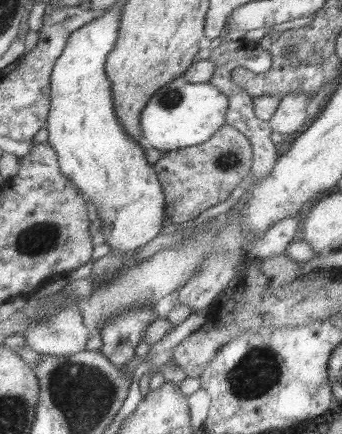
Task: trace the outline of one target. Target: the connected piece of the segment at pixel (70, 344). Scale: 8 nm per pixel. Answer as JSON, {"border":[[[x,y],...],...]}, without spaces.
{"border":[[[69,304],[52,313],[48,319],[40,319],[34,327],[28,327],[23,337],[24,345],[36,353],[73,356],[86,348],[88,329],[82,323],[80,309]]]}

